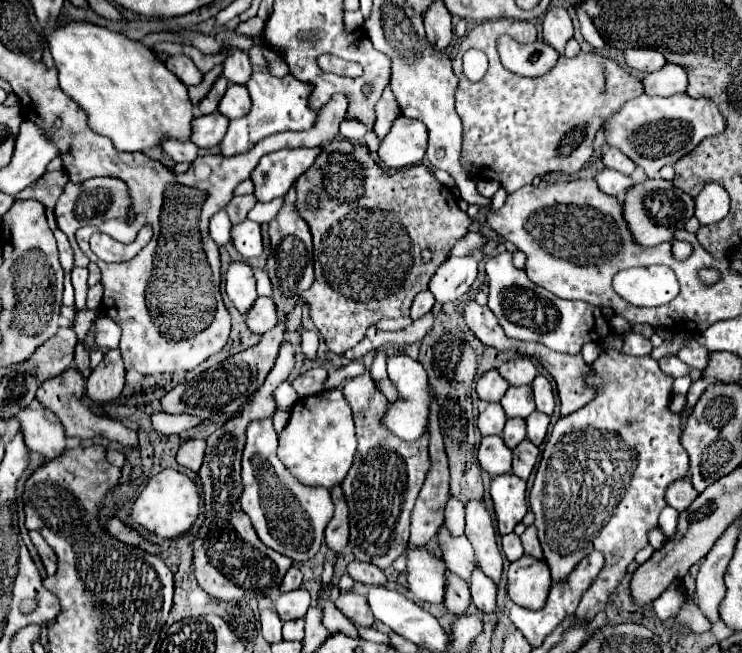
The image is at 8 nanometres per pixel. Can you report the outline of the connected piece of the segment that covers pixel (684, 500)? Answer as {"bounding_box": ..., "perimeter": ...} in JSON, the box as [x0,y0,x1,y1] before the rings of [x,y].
{"bounding_box":[666,478,698,512],"perimeter":[[[690,478],[678,480],[674,484],[668,486],[666,490],[666,502],[676,508],[678,512],[684,512],[684,508],[688,508],[688,504],[692,504],[692,500],[698,496],[698,492],[694,490],[694,486],[690,484]]]}

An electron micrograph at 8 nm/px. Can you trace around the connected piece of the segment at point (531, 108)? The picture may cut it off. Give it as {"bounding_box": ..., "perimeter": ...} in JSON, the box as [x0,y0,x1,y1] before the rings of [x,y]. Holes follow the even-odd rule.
{"bounding_box":[452,18,644,192],"perimeter":[[[500,18],[500,20],[476,24],[466,34],[466,38],[460,44],[458,56],[452,60],[452,68],[458,76],[458,88],[454,92],[454,100],[456,100],[456,112],[464,124],[462,166],[468,172],[472,172],[470,174],[472,178],[496,180],[506,188],[506,192],[514,192],[526,184],[532,184],[536,176],[544,176],[546,172],[552,172],[552,170],[564,172],[564,174],[578,172],[590,160],[594,152],[592,150],[594,134],[600,130],[604,120],[610,118],[616,112],[616,108],[622,108],[624,102],[644,94],[644,86],[640,78],[632,76],[618,62],[598,56],[598,54],[584,54],[584,52],[580,52],[576,58],[560,56],[558,64],[540,78],[524,78],[524,76],[512,74],[500,64],[500,58],[496,52],[498,38],[504,34],[514,40],[526,40],[526,42],[536,40],[536,28],[532,22]],[[470,48],[478,48],[486,52],[488,62],[490,62],[486,76],[478,82],[466,82],[466,76],[462,72],[462,54]]]}

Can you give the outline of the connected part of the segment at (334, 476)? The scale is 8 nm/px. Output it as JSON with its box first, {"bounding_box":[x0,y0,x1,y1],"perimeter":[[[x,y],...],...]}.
{"bounding_box":[278,388,356,490],"perimeter":[[[340,388],[296,400],[290,410],[290,420],[278,438],[278,458],[296,480],[300,480],[304,486],[322,486],[332,490],[334,486],[342,484],[344,476],[348,474],[354,452],[356,436],[352,410]]]}

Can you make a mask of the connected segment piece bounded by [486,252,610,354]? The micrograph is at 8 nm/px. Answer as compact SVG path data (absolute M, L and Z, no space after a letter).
M512 252L490 258L486 262L486 274L490 280L488 308L494 312L508 338L522 342L540 342L556 352L580 354L586 342L600 342L610 332L610 322L602 314L602 308L584 302L562 300L538 284L532 284L524 270L512 266Z

